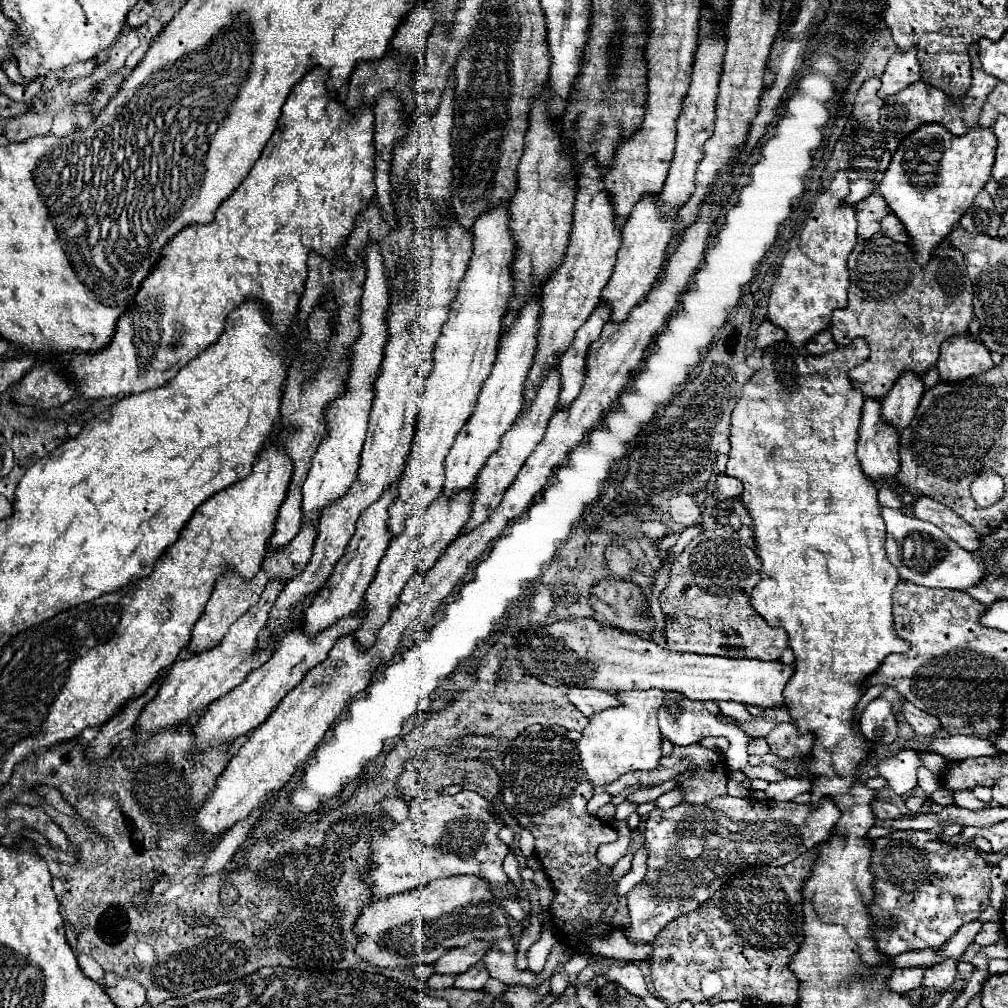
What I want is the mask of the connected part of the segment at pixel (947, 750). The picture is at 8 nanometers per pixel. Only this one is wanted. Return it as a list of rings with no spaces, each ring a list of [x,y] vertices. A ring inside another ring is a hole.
[[[952,735],[946,739],[934,737],[934,739],[930,739],[928,751],[940,753],[948,761],[1000,755],[1000,751],[992,745],[990,739],[980,739],[980,737],[972,737],[972,735]]]

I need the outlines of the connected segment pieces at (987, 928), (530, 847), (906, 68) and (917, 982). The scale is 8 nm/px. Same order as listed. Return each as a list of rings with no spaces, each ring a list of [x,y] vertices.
[[[984,923],[980,933],[976,935],[976,943],[978,945],[994,945],[998,939],[1000,939],[1000,933],[1002,933],[1002,927],[1000,923]]]
[[[522,829],[522,831],[520,831],[518,849],[520,849],[520,855],[524,855],[524,857],[534,855],[534,837],[532,837],[532,833],[530,833],[528,829]]]
[[[910,49],[906,53],[902,51],[896,51],[888,65],[886,65],[886,71],[882,75],[882,87],[878,91],[878,95],[884,99],[884,97],[890,97],[890,95],[896,95],[898,91],[906,89],[908,85],[916,83],[920,79],[920,63],[916,59],[916,49]]]
[[[908,967],[908,969],[894,969],[892,977],[888,979],[888,987],[896,993],[906,993],[922,985],[926,967]]]

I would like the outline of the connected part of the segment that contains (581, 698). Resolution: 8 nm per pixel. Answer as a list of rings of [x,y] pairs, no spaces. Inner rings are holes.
[[[572,687],[568,699],[588,717],[594,715],[594,713],[600,713],[608,707],[620,705],[620,701],[612,693],[606,693],[606,691],[600,691],[600,689],[586,689],[586,687]]]

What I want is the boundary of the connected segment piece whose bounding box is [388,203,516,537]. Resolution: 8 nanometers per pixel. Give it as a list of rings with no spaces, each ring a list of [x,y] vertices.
[[[508,205],[482,213],[474,223],[474,249],[468,271],[458,287],[458,295],[450,309],[450,319],[442,327],[442,335],[434,351],[434,369],[422,391],[420,411],[416,415],[416,433],[406,461],[404,477],[398,481],[398,495],[388,509],[388,531],[392,537],[404,533],[404,521],[412,513],[422,513],[444,485],[444,459],[454,445],[462,425],[476,407],[480,383],[488,379],[492,361],[496,361],[496,345],[500,337],[500,321],[506,303],[512,297],[512,261],[514,241],[508,231]]]

